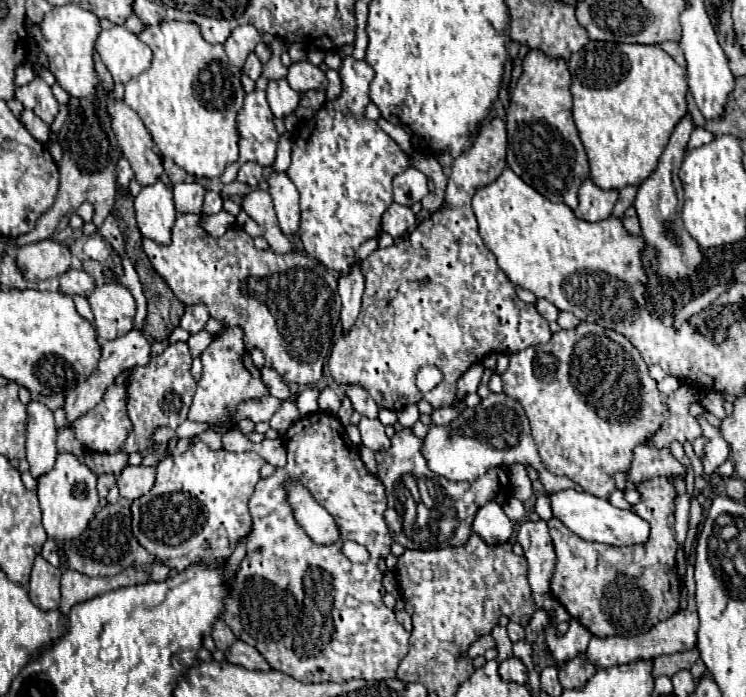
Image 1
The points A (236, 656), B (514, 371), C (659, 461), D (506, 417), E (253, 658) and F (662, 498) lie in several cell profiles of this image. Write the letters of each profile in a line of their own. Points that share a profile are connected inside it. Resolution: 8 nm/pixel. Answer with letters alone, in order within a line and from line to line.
A E
B
C
D
F

